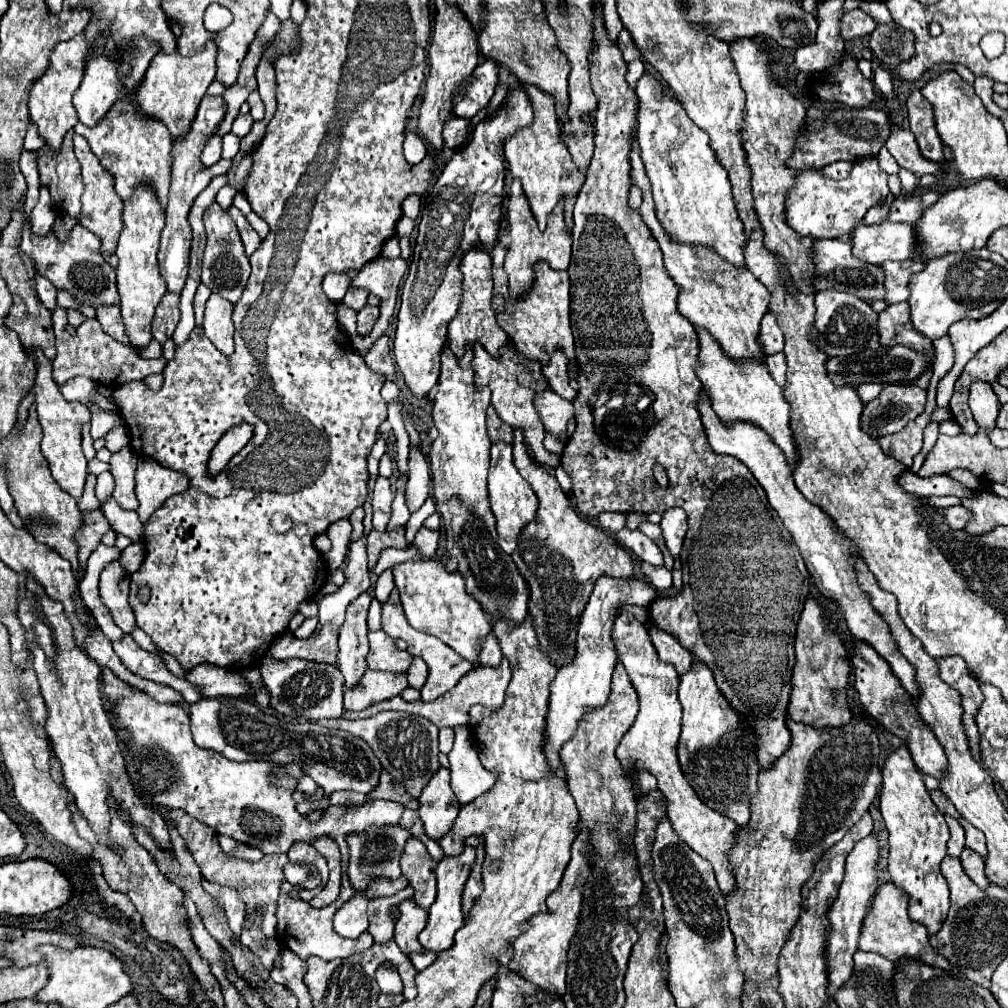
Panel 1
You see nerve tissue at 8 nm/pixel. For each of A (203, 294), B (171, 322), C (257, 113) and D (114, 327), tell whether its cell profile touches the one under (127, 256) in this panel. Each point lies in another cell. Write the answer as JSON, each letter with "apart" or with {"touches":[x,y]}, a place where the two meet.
{"A":"apart","B":{"touches":[154,315]},"C":"apart","D":{"touches":[124,324]}}

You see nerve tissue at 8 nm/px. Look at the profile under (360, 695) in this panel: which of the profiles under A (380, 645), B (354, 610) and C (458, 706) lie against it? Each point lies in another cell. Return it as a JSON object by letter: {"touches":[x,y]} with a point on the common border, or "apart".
{"A":{"touches":[386,671]},"B":{"touches":[358,681]},"C":{"touches":[374,703]}}

